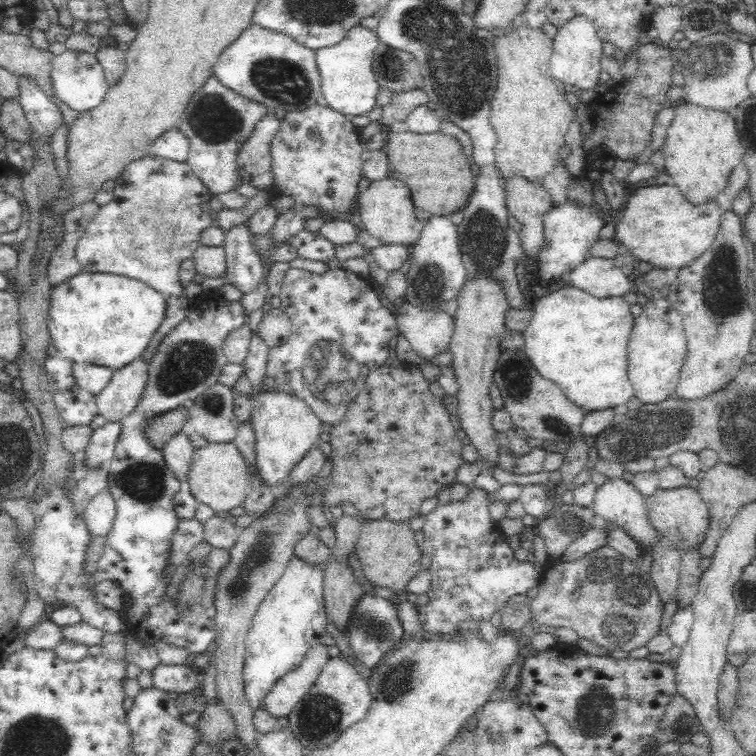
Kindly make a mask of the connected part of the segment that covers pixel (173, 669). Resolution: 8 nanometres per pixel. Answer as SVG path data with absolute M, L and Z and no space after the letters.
M156 664L152 673L152 686L167 693L176 691L182 694L198 692L198 678L201 673L193 666L180 664Z

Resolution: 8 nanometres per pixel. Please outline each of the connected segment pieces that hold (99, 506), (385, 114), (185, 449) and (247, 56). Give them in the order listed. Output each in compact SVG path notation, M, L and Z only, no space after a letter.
M107 490L96 494L83 513L84 523L88 523L88 534L102 539L109 536L117 514L115 500Z
M414 86L408 91L393 92L390 102L382 108L382 118L379 123L382 126L390 126L396 122L405 122L418 106L428 105L429 101L429 94L423 87Z
M180 432L173 434L172 438L162 446L162 455L164 455L164 464L168 465L168 470L176 479L180 479L180 484L187 483L188 469L195 451L188 434Z
M250 24L239 34L236 42L230 43L216 61L213 75L229 90L264 104L274 115L275 110L290 113L314 107L322 93L315 50L301 46L290 35L260 25Z

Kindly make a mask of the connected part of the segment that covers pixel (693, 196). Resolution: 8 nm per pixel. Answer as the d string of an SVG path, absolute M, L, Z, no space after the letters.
M685 101L673 104L675 118L667 130L666 141L661 151L665 156L665 168L671 176L671 184L680 188L680 193L692 204L716 200L727 188L730 173L737 164L742 163L745 154L744 147L739 141L736 124L730 112L710 110L706 107L690 105Z

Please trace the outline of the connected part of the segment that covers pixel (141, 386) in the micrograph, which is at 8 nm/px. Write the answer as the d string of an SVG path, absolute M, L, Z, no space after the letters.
M143 357L113 372L110 382L95 395L98 413L106 422L127 417L142 398L148 380L148 362Z

